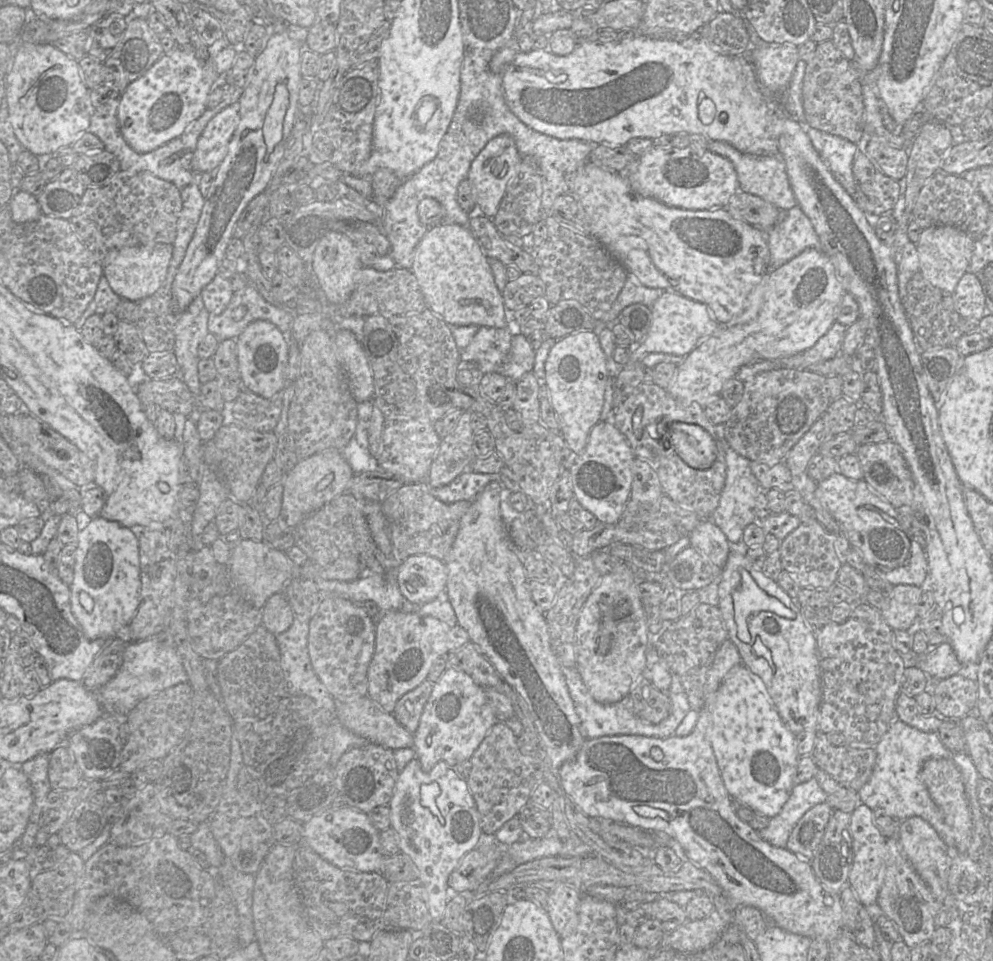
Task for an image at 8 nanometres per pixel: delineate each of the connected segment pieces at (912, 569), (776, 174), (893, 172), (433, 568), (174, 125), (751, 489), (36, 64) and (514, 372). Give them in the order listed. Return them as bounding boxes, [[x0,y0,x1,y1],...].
[[816,471,928,587],[708,140,797,211],[866,136,908,180],[395,555,445,606],[118,47,236,153],[710,424,764,544],[5,40,93,156],[502,333,535,382]]

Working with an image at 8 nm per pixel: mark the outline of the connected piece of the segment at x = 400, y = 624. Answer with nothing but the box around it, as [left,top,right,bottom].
[367,611,470,713]

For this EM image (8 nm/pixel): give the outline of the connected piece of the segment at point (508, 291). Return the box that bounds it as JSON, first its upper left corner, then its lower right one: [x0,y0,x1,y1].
[502,273,545,311]

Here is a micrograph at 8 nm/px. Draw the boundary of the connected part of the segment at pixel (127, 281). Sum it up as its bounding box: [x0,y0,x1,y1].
[103,244,172,301]

